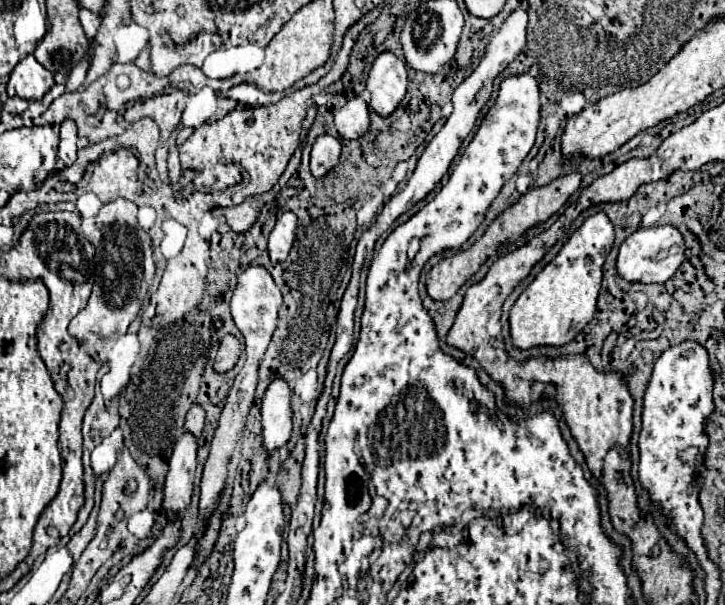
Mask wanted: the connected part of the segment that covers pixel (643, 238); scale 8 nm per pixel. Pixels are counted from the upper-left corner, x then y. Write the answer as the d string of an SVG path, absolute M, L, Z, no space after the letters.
M672 225L636 229L624 239L616 257L616 271L622 279L630 283L664 283L684 261L684 239L680 231Z

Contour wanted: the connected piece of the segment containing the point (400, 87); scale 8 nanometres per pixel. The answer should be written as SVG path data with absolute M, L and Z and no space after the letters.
M380 53L366 81L366 89L372 95L370 109L380 117L388 117L404 99L406 85L408 73L404 61L392 53Z

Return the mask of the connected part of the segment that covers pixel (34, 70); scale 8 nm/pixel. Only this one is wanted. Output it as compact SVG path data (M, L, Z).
M32 55L24 57L8 81L8 97L20 97L26 101L40 101L54 85L54 77Z

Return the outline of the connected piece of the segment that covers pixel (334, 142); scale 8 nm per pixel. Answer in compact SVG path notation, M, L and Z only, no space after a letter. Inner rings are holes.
M320 135L310 153L310 173L314 177L324 177L340 159L340 141L332 135Z

